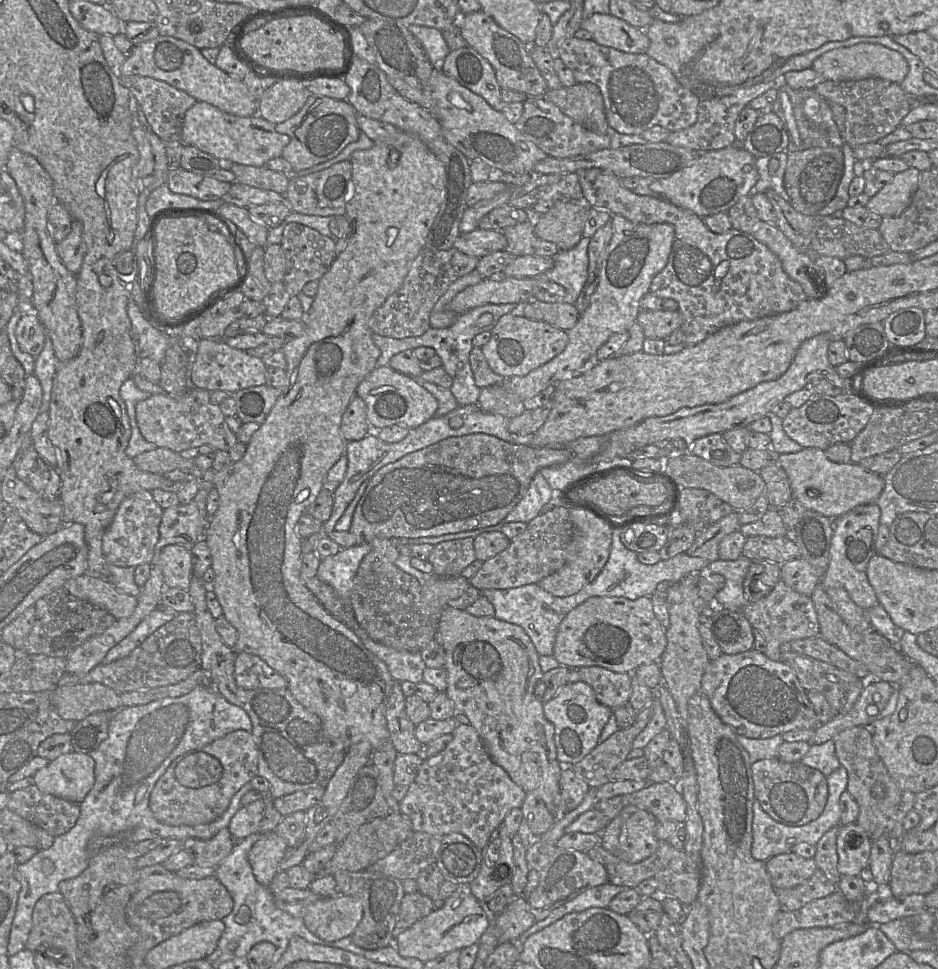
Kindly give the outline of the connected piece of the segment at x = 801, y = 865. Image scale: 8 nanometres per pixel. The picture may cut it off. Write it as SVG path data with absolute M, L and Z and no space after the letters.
M793 852L773 856L765 864L775 889L796 887L818 869L815 859L806 859Z

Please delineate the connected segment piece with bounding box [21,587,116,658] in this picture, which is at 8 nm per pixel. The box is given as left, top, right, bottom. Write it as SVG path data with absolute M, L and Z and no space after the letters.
M65 587L39 599L35 608L35 622L21 653L66 658L78 646L89 638L103 633L116 621L107 610L73 595Z

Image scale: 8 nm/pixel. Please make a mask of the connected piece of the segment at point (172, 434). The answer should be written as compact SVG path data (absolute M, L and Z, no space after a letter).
M191 387L182 399L174 399L160 391L139 401L136 404L136 422L148 442L177 453L202 445L228 452L238 442L219 405L210 401L209 391L195 387Z

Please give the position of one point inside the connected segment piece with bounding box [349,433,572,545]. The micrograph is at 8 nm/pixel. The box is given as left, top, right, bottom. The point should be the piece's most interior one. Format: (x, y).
(465, 483)

